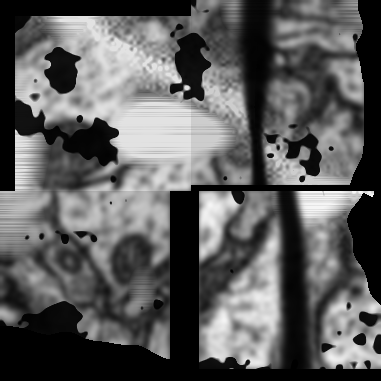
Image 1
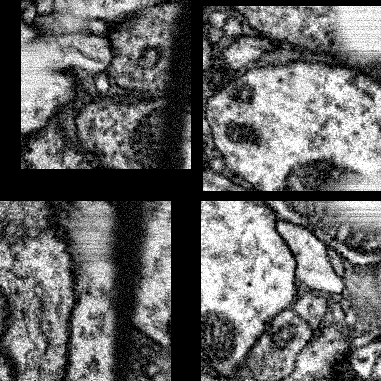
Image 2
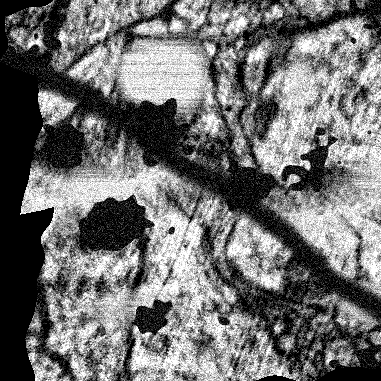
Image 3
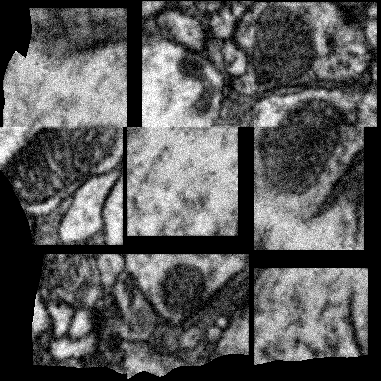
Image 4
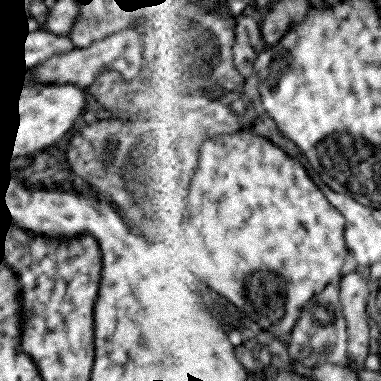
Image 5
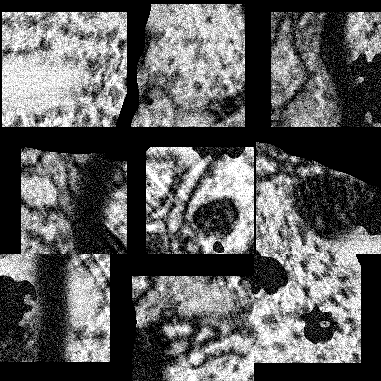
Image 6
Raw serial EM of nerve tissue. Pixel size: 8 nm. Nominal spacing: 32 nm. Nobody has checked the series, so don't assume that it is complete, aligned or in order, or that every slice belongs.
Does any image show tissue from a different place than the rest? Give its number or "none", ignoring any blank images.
6

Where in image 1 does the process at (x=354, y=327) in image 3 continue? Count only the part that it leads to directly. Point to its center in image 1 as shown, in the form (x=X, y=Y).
(x=79, y=283)

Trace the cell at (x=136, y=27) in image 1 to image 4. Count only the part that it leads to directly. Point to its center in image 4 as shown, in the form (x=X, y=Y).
(x=182, y=28)

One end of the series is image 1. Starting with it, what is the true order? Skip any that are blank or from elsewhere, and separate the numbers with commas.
1, 2, 4, 5, 3

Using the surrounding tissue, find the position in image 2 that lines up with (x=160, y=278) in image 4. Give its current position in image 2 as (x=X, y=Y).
(x=237, y=323)

